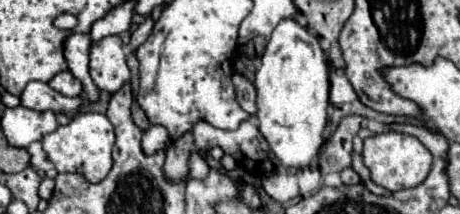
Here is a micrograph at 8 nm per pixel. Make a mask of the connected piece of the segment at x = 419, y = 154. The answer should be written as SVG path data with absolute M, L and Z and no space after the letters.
M386 131L386 133L364 139L362 159L364 159L364 165L370 169L372 181L376 185L382 185L388 191L398 191L398 189L420 185L432 167L430 151L416 137L396 133L396 131Z

